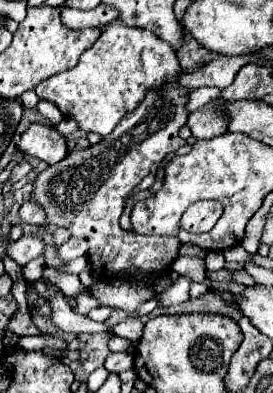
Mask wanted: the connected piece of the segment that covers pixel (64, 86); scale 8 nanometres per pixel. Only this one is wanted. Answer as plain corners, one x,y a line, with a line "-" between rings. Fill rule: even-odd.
112,21
104,27
100,39
84,51
84,55
80,55
80,63
76,67
62,71
60,75
52,75
52,79
46,79
34,91
40,99
44,97
54,101
64,117
78,123
78,129
96,131
104,137
126,113
136,111
148,91
168,87
188,93
188,89
178,83
180,71
176,51
168,43
156,39
150,31

